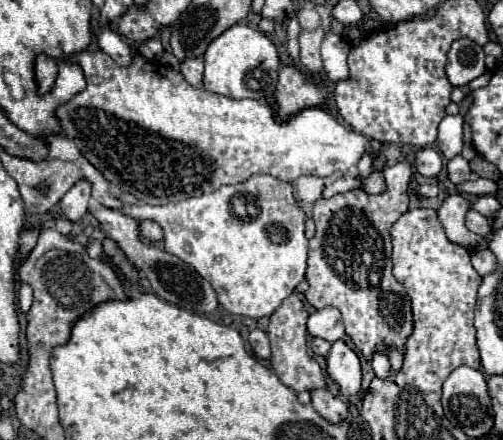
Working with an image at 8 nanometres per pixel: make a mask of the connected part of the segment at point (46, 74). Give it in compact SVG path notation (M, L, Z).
M40 55L36 59L36 81L38 81L38 91L40 93L48 93L54 85L54 79L58 75L58 65L54 63L54 59Z

